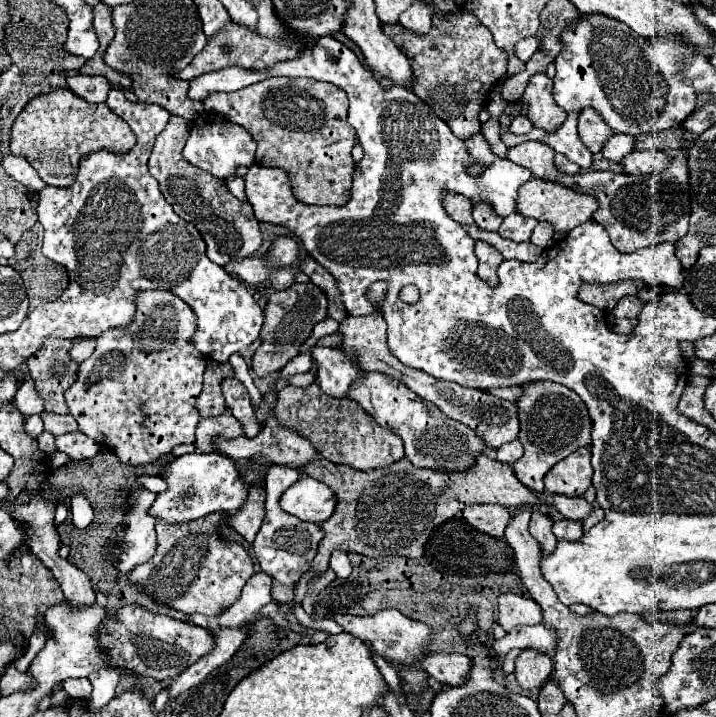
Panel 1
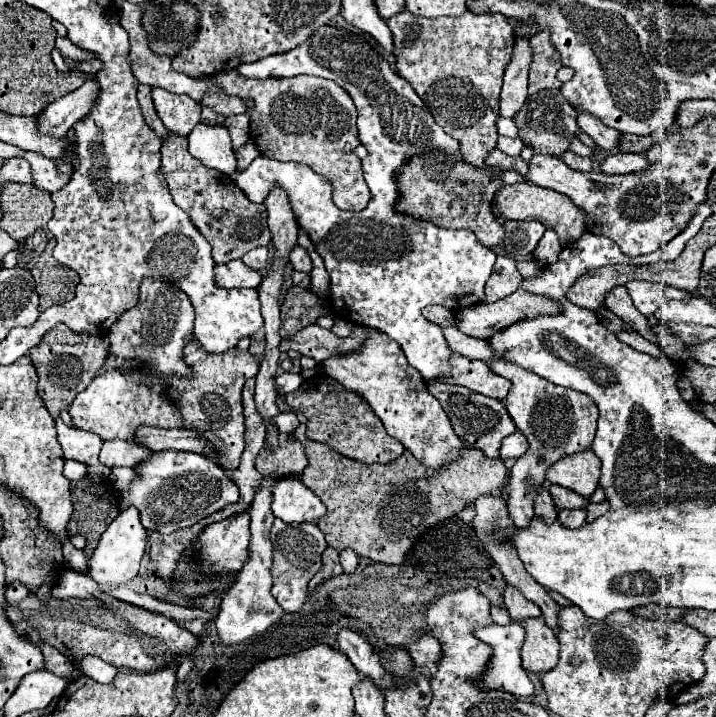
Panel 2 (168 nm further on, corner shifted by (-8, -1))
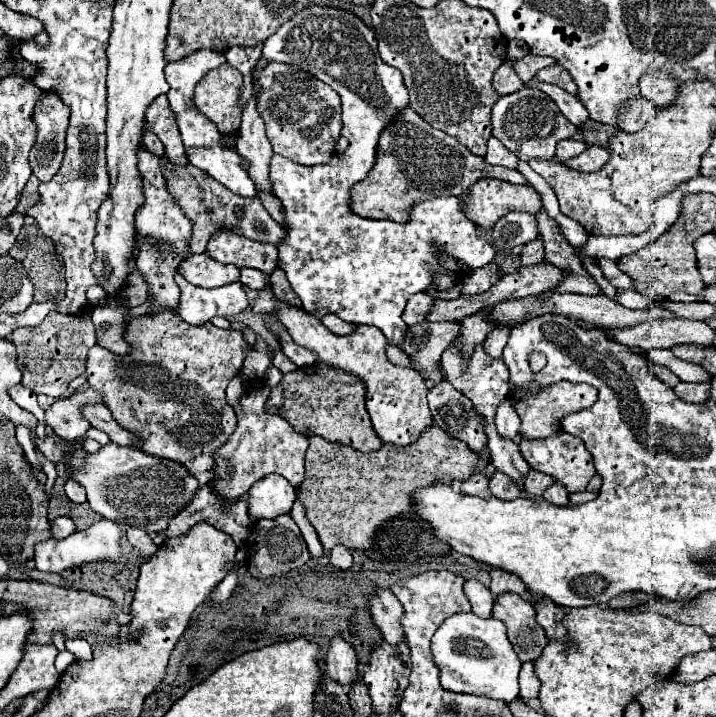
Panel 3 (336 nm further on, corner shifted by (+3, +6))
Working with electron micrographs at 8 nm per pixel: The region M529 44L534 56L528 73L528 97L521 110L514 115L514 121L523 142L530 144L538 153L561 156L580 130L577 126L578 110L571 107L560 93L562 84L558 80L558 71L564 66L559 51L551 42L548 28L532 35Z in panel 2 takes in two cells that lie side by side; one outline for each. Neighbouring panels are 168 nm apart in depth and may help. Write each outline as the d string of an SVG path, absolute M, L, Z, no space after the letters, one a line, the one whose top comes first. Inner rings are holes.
M548 28L536 32L529 38L529 44L534 56L528 73L528 96L534 96L543 89L560 88L558 71L564 66L559 51L551 42L551 32Z
M560 88L543 89L534 96L528 96L521 110L514 115L514 121L520 130L520 138L530 144L538 153L561 156L569 148L569 142L576 138L578 110L571 107L562 97Z

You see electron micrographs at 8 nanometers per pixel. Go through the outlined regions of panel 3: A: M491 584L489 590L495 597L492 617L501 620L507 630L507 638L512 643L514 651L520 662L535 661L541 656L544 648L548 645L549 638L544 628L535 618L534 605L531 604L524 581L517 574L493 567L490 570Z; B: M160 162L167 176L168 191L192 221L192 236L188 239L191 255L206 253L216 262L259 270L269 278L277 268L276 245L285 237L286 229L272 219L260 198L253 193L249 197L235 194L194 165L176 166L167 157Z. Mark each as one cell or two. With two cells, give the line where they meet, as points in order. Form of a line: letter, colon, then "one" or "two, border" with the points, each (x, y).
A: two, border (495, 597), (505, 592), (511, 592), (527, 598)
B: two, border (275, 245), (224, 228), (216, 231), (208, 239), (205, 252)

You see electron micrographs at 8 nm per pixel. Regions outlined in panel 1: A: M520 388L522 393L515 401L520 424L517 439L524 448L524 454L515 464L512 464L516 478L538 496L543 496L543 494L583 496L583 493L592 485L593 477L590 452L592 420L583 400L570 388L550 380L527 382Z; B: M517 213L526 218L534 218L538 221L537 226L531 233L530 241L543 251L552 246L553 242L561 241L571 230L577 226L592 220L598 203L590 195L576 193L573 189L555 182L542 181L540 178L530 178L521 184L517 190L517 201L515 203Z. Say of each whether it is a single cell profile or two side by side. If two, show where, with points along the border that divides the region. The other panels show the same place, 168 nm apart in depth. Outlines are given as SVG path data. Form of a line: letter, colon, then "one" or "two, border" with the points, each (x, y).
A: two, border (589, 447), (583, 445), (562, 457), (543, 476), (545, 493)
B: two, border (538, 222), (546, 221), (552, 226), (553, 241)

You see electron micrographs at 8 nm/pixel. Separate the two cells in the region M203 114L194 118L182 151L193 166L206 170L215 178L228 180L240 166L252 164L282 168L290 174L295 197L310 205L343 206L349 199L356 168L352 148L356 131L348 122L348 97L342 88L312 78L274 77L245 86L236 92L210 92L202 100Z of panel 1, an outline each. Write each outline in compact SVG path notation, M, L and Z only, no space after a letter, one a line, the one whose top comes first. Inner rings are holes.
M280 76L250 84L236 92L210 92L202 103L204 111L215 113L247 130L256 143L256 164L286 170L290 174L295 197L300 202L340 207L350 199L356 168L352 148L357 137L348 122L348 97L342 88L312 78Z
M203 111L203 114L194 118L190 125L189 137L183 148L182 156L193 166L206 170L215 178L226 181L231 176L236 176L235 172L238 167L251 167L252 164L255 164L255 152L255 140L247 130L243 129L243 126L215 113Z

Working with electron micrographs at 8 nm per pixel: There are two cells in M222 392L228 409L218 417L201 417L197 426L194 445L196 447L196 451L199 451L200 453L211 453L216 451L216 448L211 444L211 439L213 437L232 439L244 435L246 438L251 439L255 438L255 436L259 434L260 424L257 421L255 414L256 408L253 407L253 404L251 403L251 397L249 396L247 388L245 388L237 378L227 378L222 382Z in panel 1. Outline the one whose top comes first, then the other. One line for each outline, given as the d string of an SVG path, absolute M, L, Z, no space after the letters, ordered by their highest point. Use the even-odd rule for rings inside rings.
M227 378L222 382L222 392L228 410L241 423L244 436L255 438L259 434L260 424L247 388L237 378Z
M225 410L221 416L213 418L201 417L196 429L194 445L200 453L211 453L216 448L211 444L213 437L237 438L243 436L241 423L231 414L231 410Z

